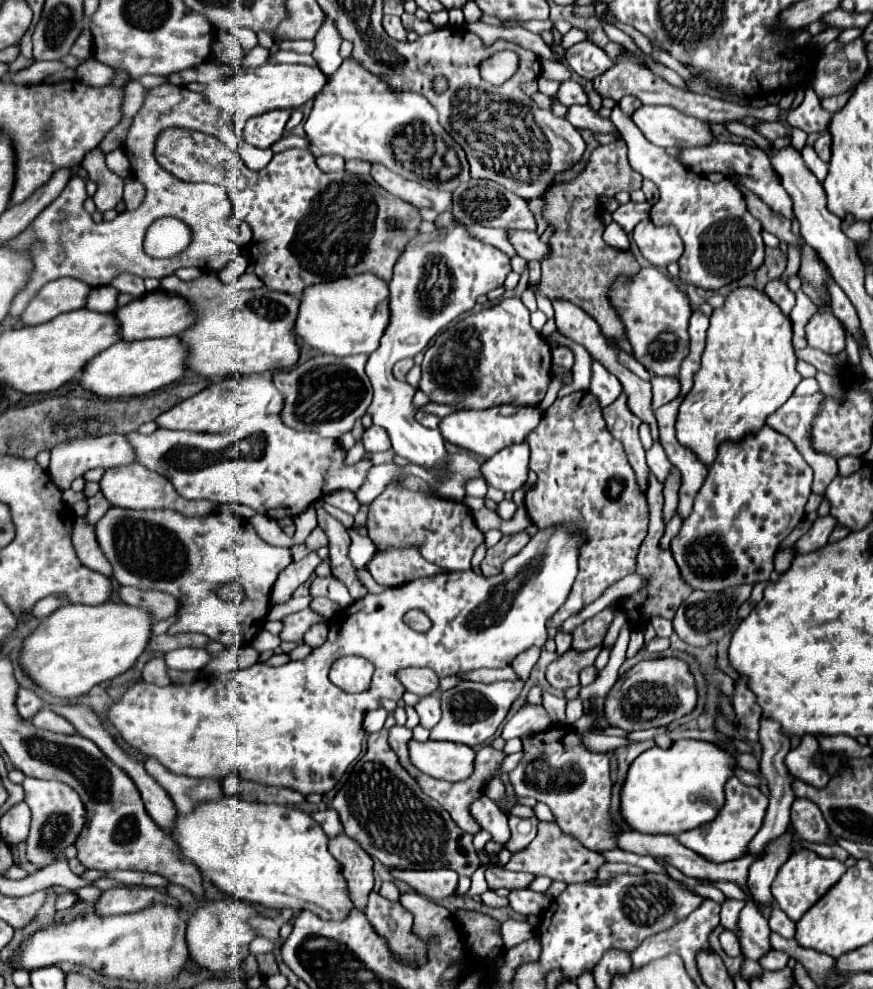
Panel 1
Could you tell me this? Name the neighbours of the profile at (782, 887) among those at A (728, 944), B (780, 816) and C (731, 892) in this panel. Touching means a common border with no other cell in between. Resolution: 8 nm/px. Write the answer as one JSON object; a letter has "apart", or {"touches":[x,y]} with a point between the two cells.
{"A":"apart","B":"apart","C":"apart"}

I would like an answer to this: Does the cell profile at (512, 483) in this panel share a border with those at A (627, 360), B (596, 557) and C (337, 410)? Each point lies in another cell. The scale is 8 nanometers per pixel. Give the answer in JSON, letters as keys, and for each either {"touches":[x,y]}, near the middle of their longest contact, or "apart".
{"A":"apart","B":{"touches":[529,455]},"C":"apart"}

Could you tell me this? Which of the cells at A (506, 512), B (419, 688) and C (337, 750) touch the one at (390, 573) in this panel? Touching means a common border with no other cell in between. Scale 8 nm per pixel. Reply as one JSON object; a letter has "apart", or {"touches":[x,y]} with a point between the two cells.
{"A":"apart","B":"apart","C":{"touches":[416,578]}}

